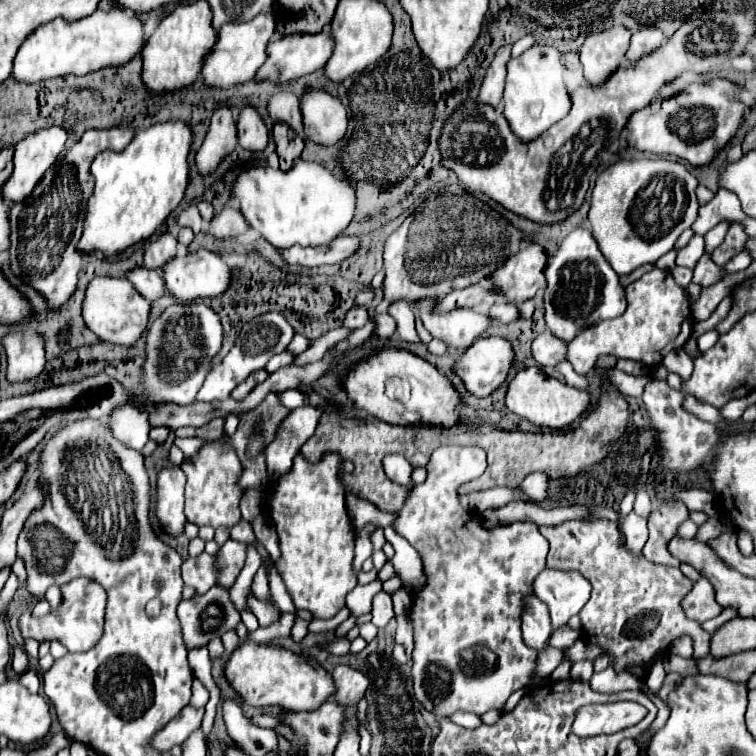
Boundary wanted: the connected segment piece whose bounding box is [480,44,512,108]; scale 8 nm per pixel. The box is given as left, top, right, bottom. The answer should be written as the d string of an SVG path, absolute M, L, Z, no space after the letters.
M506 44L502 46L494 60L490 62L488 66L488 72L484 76L484 82L482 82L482 90L480 90L480 98L482 102L486 104L492 104L494 108L500 104L502 100L502 90L504 90L504 76L506 76L506 62L510 60L510 50L512 46Z

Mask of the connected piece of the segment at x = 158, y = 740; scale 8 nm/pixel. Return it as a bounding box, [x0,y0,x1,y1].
[154,708,204,752]

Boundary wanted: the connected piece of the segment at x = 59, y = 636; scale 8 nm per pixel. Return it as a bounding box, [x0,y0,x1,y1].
[18,578,107,652]

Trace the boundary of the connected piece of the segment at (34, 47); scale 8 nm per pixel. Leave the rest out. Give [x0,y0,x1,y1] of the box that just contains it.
[12,10,144,82]

